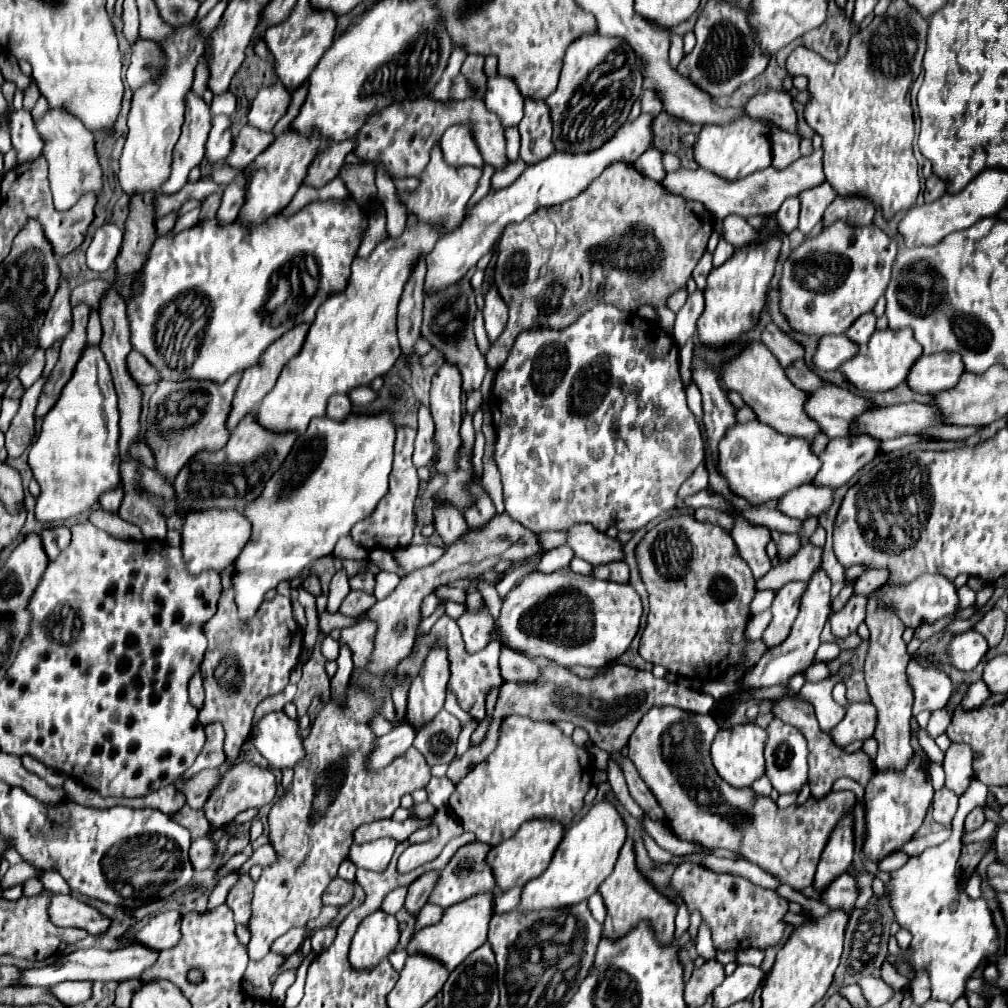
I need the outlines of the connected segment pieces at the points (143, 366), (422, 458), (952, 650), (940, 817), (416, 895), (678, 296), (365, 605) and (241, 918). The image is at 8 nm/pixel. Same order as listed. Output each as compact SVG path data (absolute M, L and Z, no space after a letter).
M131 352L131 356L127 358L127 368L131 372L131 376L139 382L139 384L153 384L153 382L159 382L161 376L157 372L157 368L153 364L149 364L149 360L139 354L139 352Z
M421 406L418 412L418 428L417 438L415 438L415 452L413 452L413 464L415 468L421 468L421 466L427 466L433 458L433 420L429 420L431 414L429 414L429 406Z
M975 630L955 634L945 648L947 662L961 672L971 672L987 654L987 642Z
M941 788L939 792L935 792L935 796L933 796L933 820L949 826L955 812L957 812L957 796L947 788Z
M427 872L409 886L409 894L407 894L407 900L405 900L405 910L411 916L415 916L425 906L427 896L431 894L431 888L435 886L435 876L439 876L439 872Z
M681 288L681 290L677 290L677 292L673 292L669 298L667 298L667 308L669 310L673 310L673 312L679 312L681 310L681 306L685 304L685 300L687 300L687 290L685 288Z
M351 590L351 592L347 594L347 598L343 600L339 612L345 614L345 616L353 616L353 618L357 618L357 616L363 616L375 602L377 602L377 598L375 598L373 594Z
M241 874L237 884L227 894L227 906L233 910L237 924L247 924L249 918L251 918L253 886L255 886L255 882L251 880L251 876L249 874Z

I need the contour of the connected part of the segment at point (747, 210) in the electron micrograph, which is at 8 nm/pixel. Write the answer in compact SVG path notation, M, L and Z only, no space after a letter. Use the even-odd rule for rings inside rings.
M815 150L809 156L801 156L795 164L791 164L791 168L785 170L775 170L775 168L765 168L763 172L753 172L751 176L745 176L743 180L723 180L719 176L715 176L709 170L697 168L697 170L677 170L667 174L667 178L663 180L663 188L671 194L683 196L687 200L697 200L703 202L705 208L715 216L715 218L723 218L729 214L739 214L743 218L749 216L757 216L757 214L773 214L779 210L779 206L783 204L785 198L789 196L797 196L803 190L815 188L819 184L825 182L825 174L823 174L823 152Z

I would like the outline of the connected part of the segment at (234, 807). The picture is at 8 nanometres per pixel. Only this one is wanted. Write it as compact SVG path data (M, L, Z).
M235 762L219 780L219 784L211 790L203 810L205 818L213 828L219 828L225 822L231 822L239 812L249 810L253 806L267 806L275 798L275 776L269 768L259 768L253 762Z

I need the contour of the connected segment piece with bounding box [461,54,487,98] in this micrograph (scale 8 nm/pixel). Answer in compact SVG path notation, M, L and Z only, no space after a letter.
M467 54L465 62L463 62L463 68L461 68L461 74L469 82L473 82L473 86L477 88L477 98L483 94L485 84L487 84L487 76L483 72L483 62L485 62L483 56L479 56L479 54Z

